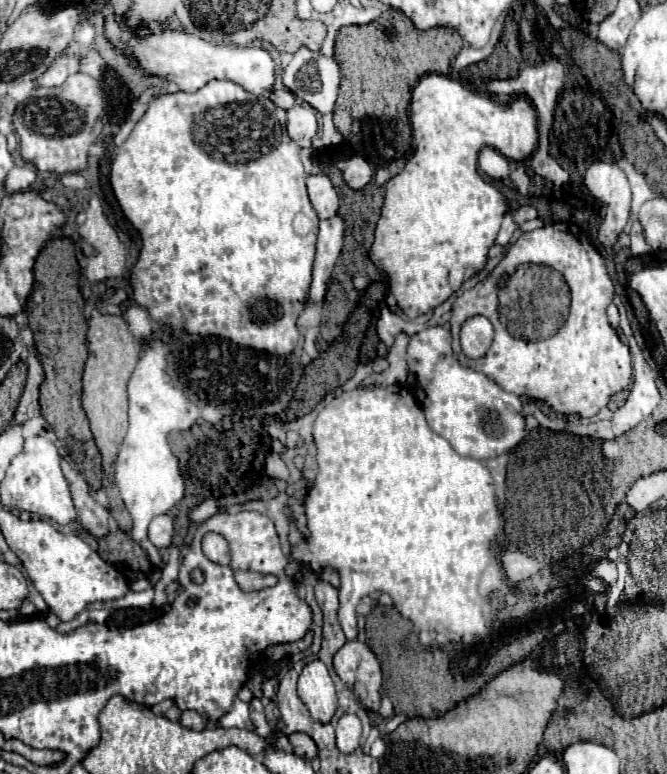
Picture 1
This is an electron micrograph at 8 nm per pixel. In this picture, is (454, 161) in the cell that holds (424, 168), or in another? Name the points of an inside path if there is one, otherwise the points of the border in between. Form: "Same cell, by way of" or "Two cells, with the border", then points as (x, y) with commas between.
Same cell, by way of (439, 164)

